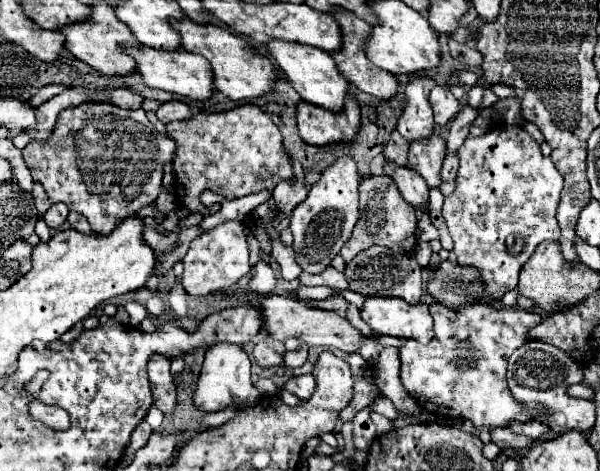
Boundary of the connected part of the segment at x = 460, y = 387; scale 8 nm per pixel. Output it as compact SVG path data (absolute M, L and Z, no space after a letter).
M432 304L434 338L422 346L414 340L404 340L400 350L402 384L416 402L440 416L468 418L476 426L496 428L508 420L524 422L524 408L512 398L506 384L506 366L512 352L526 344L526 330L538 326L542 316L522 308L496 308L486 304L448 310L442 304Z

